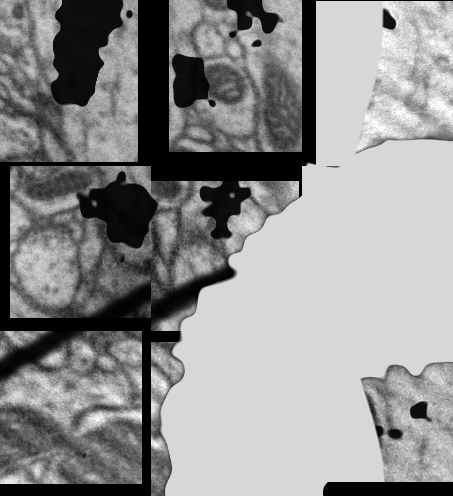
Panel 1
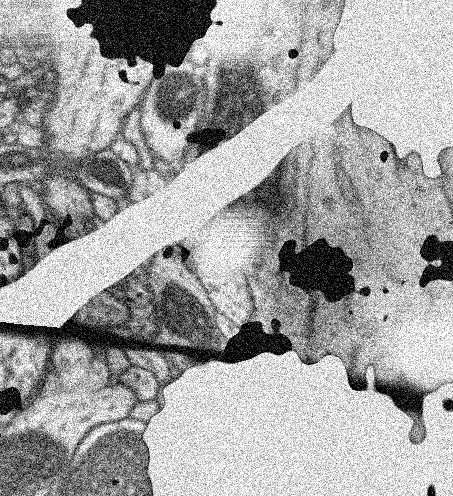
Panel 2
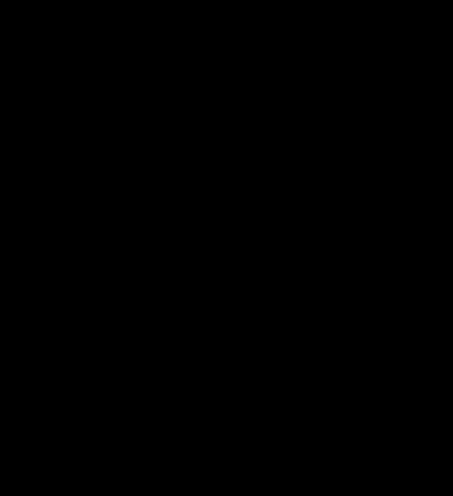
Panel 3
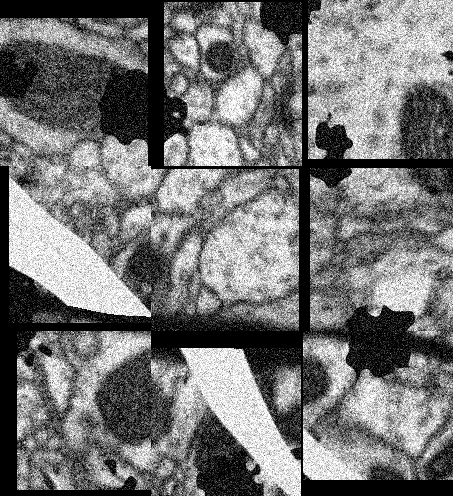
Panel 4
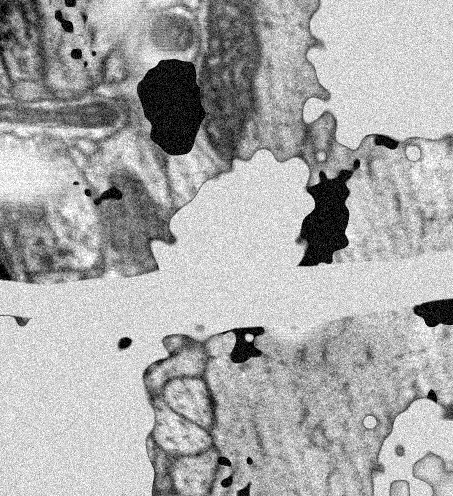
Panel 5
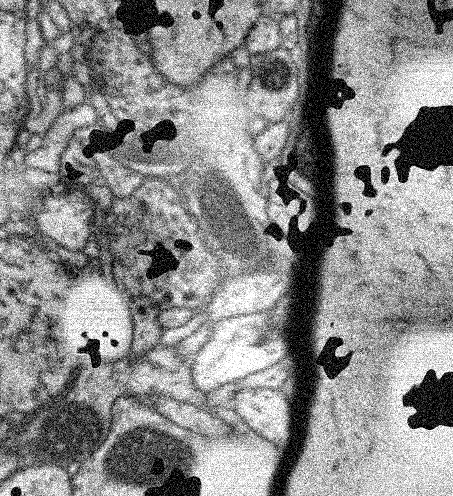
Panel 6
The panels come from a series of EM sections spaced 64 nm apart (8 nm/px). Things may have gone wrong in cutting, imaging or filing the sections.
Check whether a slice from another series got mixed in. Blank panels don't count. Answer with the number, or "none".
4

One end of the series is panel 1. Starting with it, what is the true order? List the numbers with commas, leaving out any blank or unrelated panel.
1, 2, 5, 6

